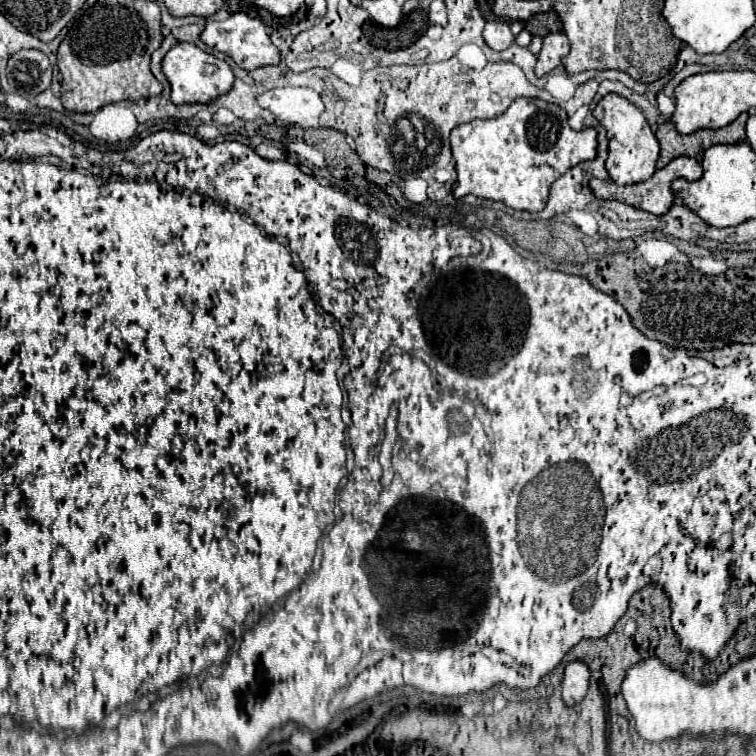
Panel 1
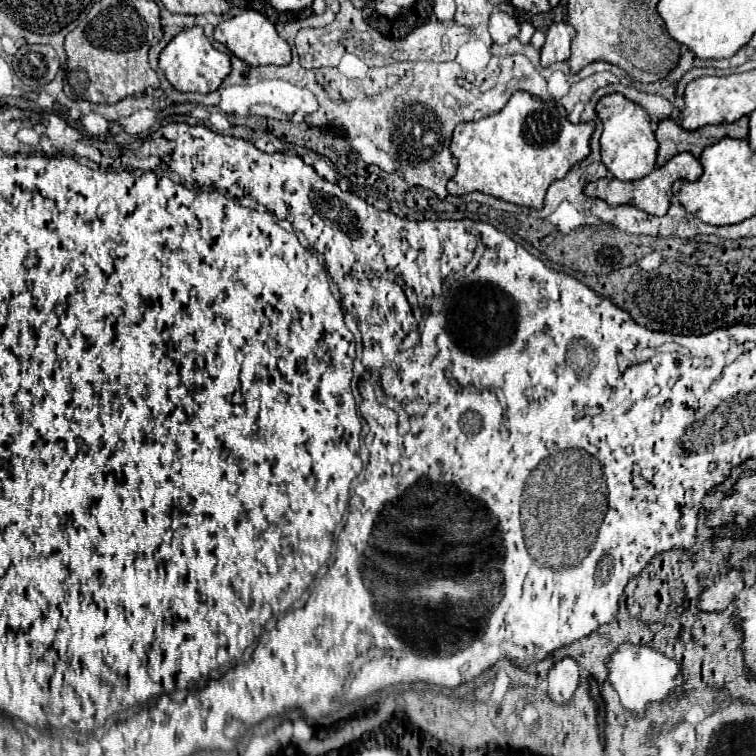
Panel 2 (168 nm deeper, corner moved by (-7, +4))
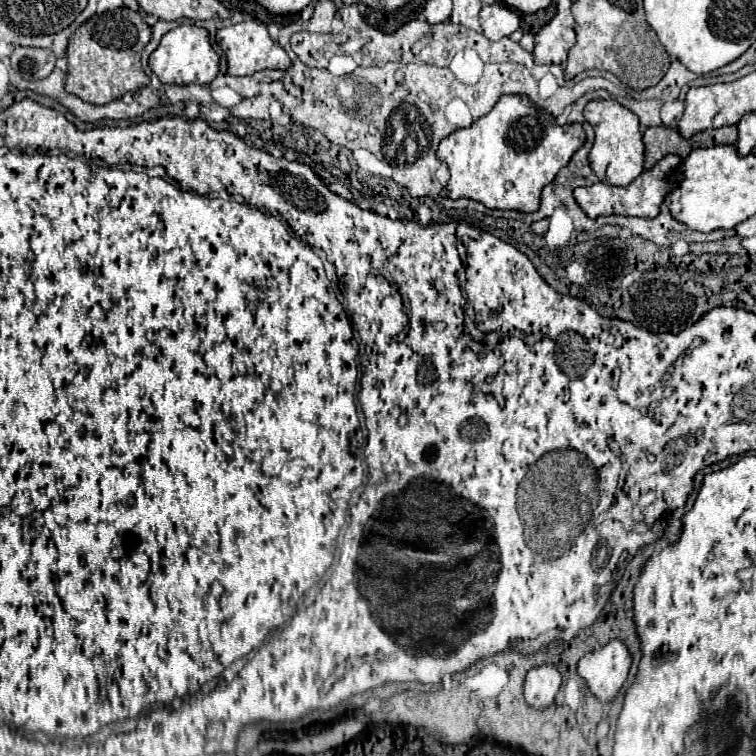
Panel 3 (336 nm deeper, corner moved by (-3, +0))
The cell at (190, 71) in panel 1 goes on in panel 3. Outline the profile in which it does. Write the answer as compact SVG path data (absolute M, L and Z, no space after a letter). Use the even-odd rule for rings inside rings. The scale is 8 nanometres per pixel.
M181 24L161 38L159 48L149 56L149 66L157 78L165 84L207 86L219 74L219 56L209 44L209 34L205 28L193 24Z

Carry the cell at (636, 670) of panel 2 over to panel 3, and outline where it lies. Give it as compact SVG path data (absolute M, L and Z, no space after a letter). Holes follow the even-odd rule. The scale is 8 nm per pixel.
M611 640L603 648L585 654L579 660L577 672L601 702L613 702L627 682L631 662L633 658L627 646L621 640Z

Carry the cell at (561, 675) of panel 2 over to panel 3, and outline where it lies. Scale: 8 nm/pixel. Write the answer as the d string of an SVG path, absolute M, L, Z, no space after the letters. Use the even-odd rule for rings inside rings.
M539 666L529 670L525 678L527 704L537 710L549 708L559 692L561 682L563 682L563 676L555 666Z

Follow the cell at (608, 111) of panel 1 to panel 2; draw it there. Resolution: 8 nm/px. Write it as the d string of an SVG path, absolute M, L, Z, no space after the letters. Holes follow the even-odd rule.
M621 94L603 96L595 106L597 116L603 122L601 134L601 162L607 166L611 176L617 180L639 180L645 178L655 168L657 156L657 140L651 130L649 114L641 110L635 102L629 102Z

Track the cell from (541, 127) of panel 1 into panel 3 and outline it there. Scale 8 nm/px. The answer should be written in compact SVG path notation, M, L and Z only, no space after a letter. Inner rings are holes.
M501 96L495 108L475 120L469 128L459 128L441 140L437 148L437 158L449 166L451 178L441 190L440 196L457 200L471 198L487 208L499 210L519 210L519 212L537 212L539 196L543 186L555 180L557 172L569 164L569 158L585 144L585 130L581 124L559 126L551 114L529 102L525 96Z

